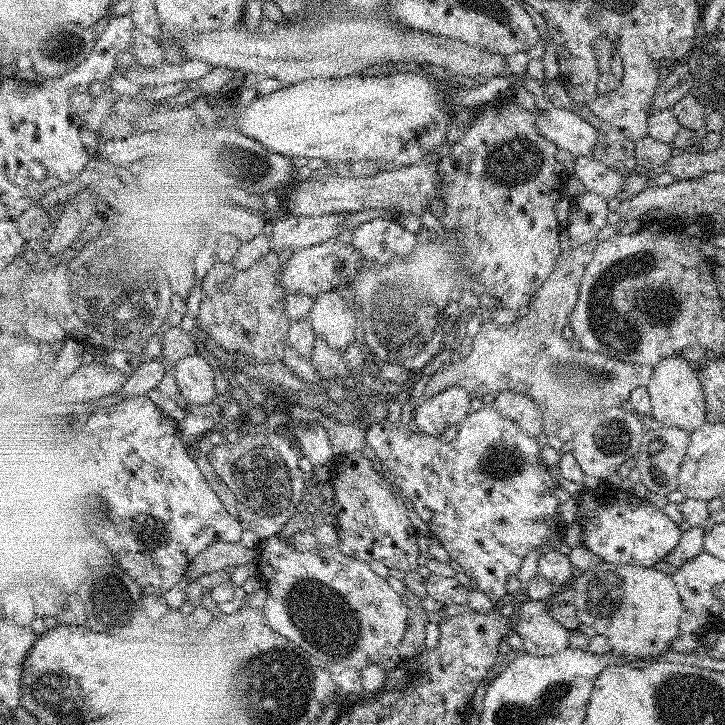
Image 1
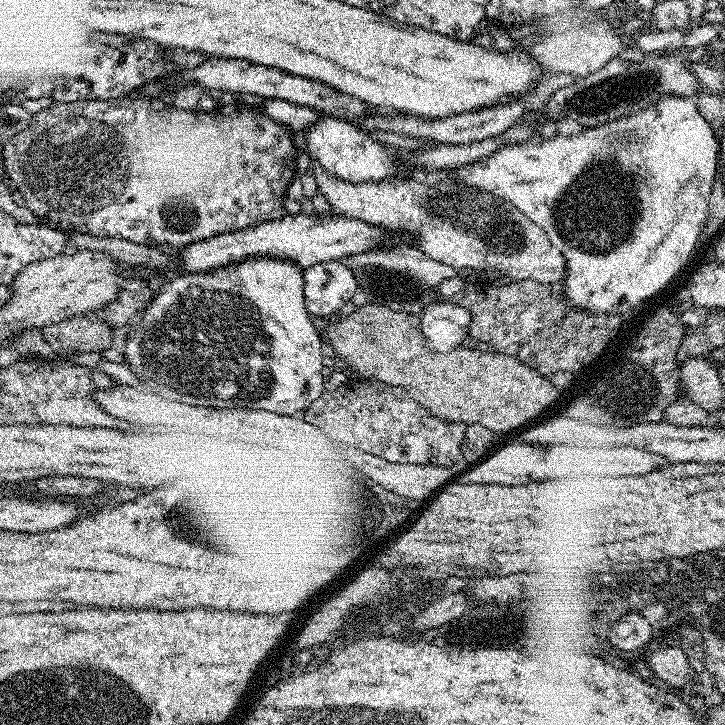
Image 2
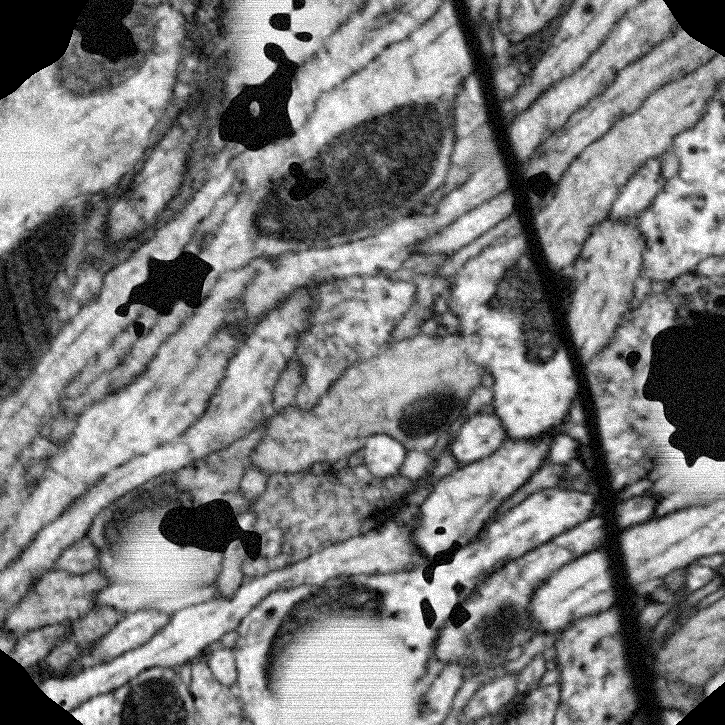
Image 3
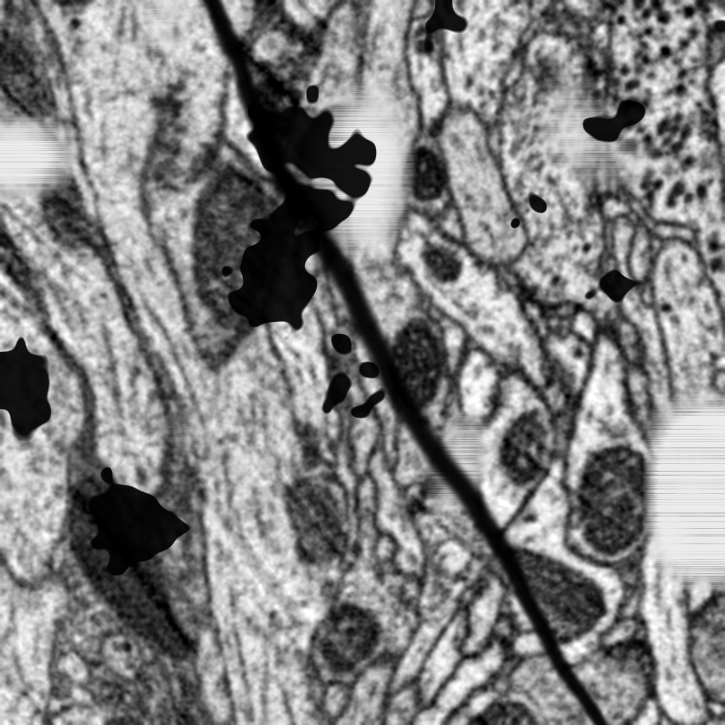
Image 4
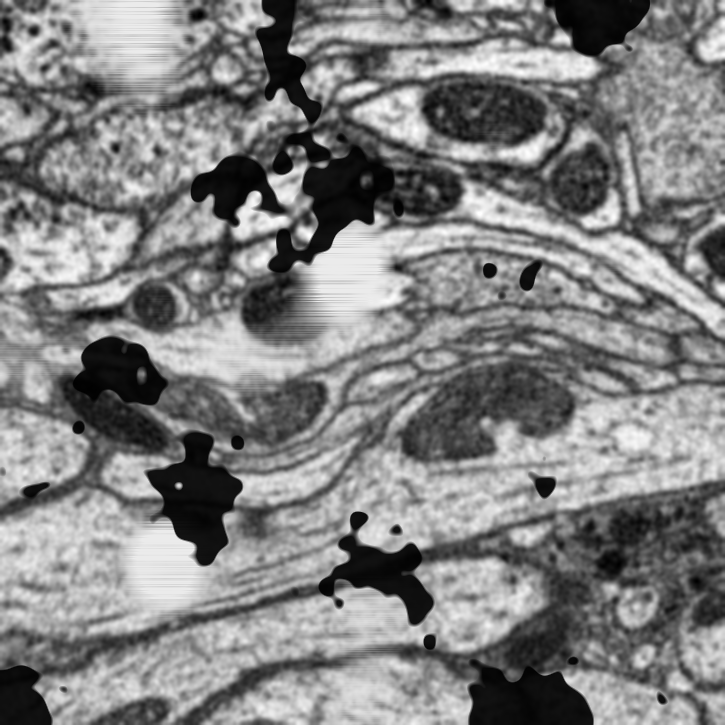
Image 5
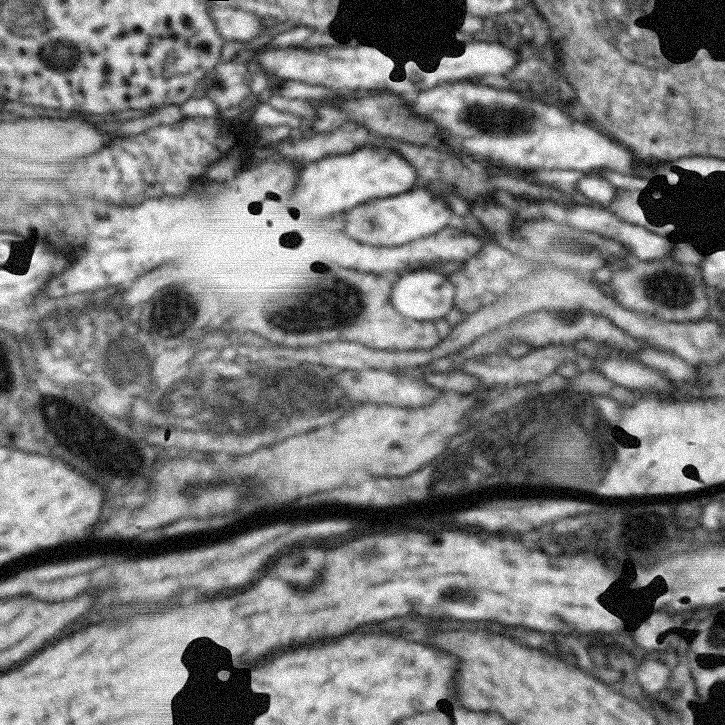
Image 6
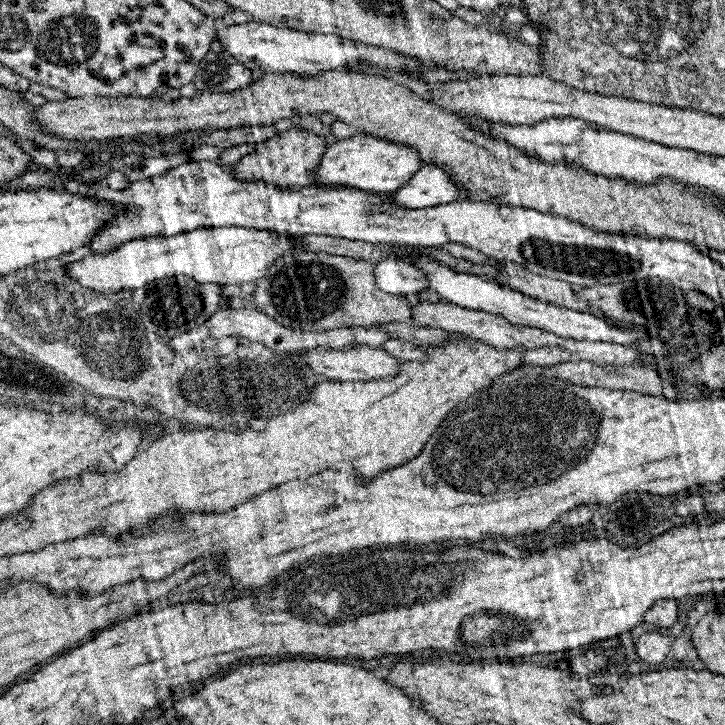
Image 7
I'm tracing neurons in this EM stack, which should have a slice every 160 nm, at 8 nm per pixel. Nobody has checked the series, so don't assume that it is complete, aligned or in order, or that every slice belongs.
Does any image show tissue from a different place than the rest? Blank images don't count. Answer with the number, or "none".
1

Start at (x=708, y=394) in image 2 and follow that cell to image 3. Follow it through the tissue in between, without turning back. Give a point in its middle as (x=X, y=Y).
(x=128, y=599)

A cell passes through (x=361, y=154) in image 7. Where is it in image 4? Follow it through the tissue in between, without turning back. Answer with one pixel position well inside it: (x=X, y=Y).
(x=490, y=315)

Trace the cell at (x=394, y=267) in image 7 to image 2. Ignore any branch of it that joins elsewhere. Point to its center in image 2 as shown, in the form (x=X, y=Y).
(x=445, y=327)

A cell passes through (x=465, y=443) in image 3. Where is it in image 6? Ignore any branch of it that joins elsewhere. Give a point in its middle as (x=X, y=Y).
(x=392, y=221)

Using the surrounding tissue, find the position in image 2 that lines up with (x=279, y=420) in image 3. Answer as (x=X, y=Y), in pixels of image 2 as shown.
(x=493, y=413)

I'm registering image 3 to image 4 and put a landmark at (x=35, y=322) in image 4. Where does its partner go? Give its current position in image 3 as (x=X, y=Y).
(x=165, y=92)

